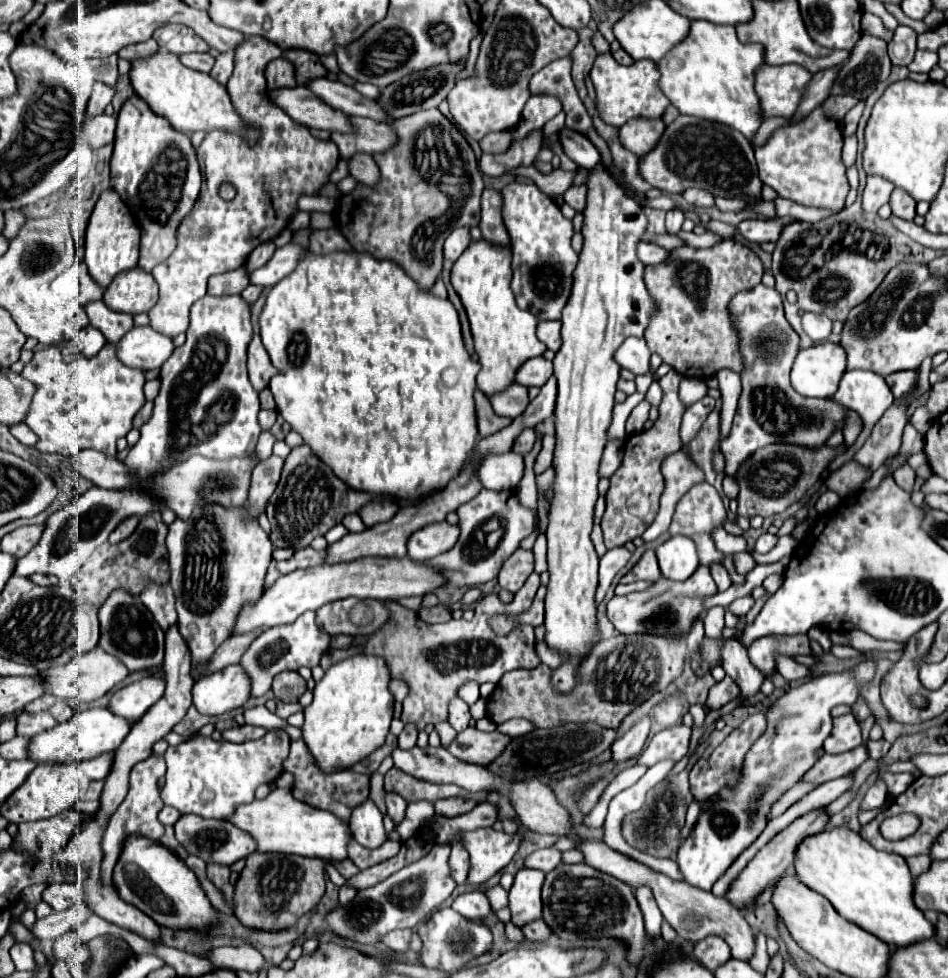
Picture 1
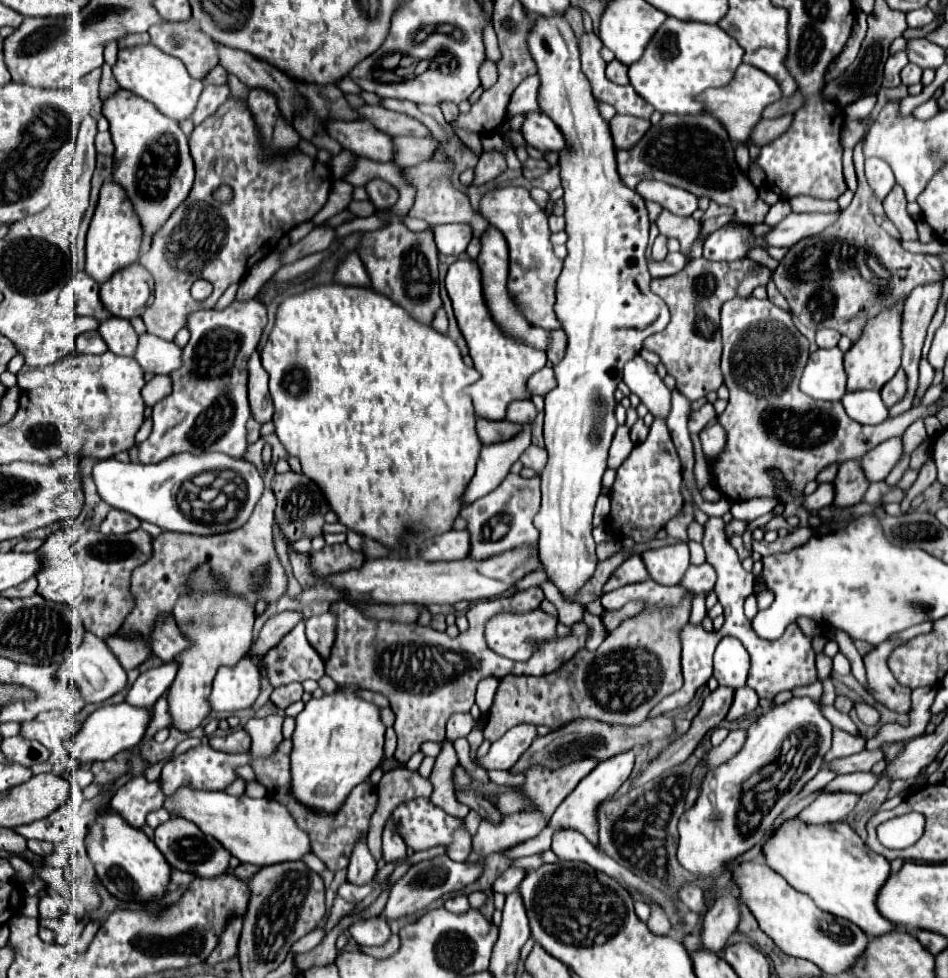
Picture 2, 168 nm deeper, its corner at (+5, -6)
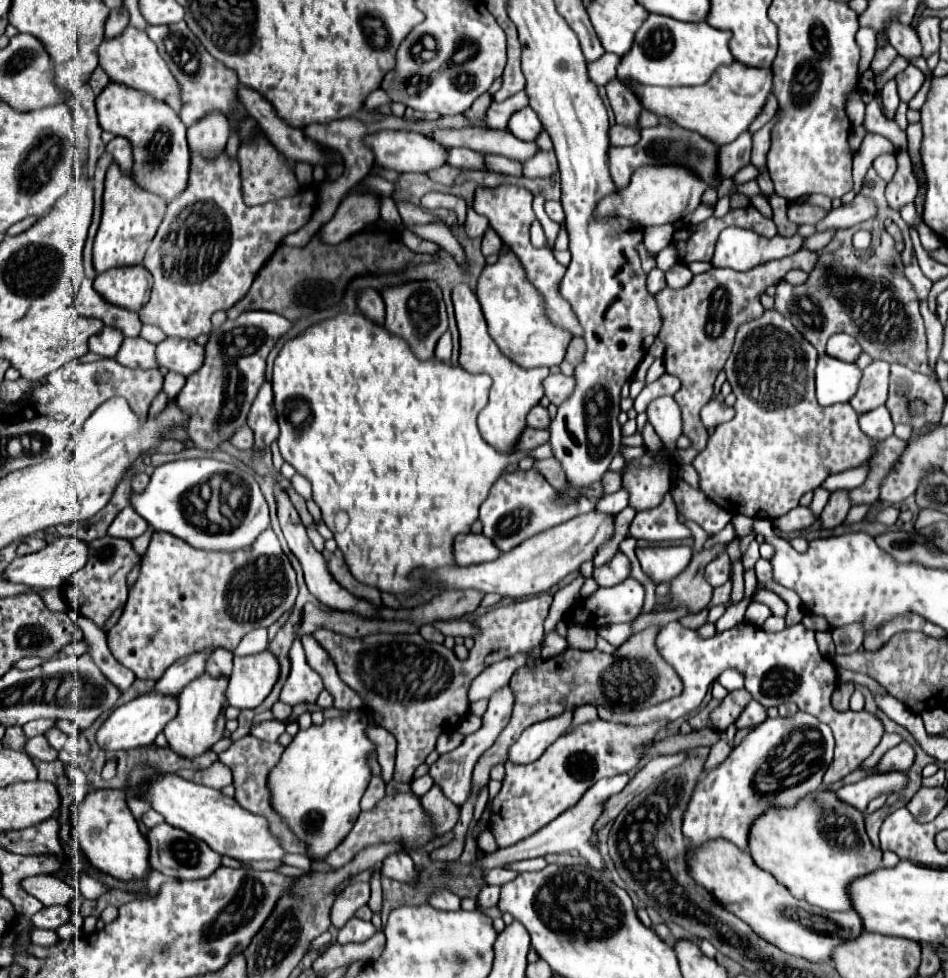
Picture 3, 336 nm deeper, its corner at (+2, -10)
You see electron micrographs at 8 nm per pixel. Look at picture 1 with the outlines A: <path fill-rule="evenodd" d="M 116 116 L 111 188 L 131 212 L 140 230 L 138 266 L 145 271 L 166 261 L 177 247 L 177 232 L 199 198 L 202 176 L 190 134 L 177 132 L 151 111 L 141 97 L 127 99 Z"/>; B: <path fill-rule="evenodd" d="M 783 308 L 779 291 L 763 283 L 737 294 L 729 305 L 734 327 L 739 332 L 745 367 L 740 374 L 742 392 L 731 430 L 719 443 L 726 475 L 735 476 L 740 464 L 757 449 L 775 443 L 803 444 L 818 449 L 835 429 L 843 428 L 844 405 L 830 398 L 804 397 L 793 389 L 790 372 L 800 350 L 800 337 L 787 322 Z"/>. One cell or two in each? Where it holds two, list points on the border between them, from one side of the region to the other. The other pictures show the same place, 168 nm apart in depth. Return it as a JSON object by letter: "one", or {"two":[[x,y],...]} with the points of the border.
{"A":"one","B":"one"}

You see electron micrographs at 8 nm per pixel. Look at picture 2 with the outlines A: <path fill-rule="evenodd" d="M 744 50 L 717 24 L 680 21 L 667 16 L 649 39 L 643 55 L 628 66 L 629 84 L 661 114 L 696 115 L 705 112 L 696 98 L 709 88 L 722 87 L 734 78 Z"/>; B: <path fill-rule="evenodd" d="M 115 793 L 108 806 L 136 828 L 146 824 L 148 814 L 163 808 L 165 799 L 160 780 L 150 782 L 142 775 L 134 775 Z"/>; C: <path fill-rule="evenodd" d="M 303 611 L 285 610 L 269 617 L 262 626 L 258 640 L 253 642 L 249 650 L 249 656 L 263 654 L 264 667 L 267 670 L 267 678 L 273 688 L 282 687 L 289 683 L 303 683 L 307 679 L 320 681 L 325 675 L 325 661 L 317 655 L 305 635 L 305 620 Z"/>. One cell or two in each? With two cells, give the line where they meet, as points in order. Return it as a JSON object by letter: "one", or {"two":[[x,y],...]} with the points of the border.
{"A":"one","B":"one","C":{"two":[[304,622],[298,622],[264,655]]}}

